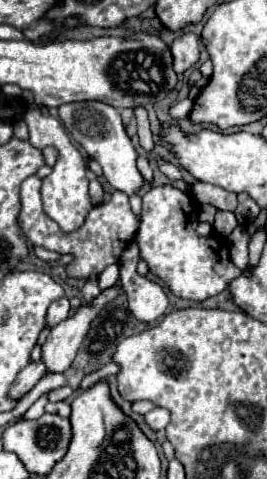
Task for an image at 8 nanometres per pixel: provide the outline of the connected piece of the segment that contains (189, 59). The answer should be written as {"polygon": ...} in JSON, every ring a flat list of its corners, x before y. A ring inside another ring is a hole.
{"polygon":[[192,32,182,34,180,38,174,40,174,44,170,46,170,50,172,50,172,68,176,70,176,74,184,74,200,58,198,36,192,34]]}

